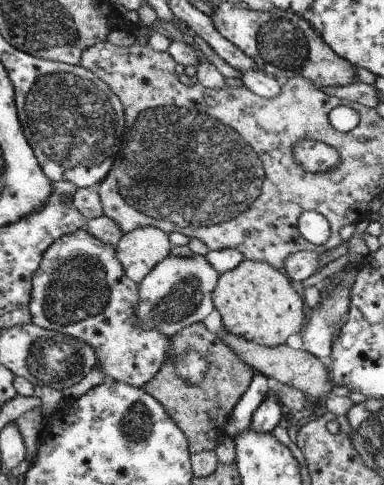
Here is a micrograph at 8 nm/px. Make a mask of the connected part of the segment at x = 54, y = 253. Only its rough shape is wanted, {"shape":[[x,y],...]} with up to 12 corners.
{"shape":[[85,228],[33,276],[37,326],[85,342],[106,380],[143,388],[170,337]]}

